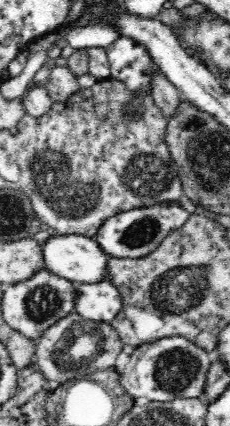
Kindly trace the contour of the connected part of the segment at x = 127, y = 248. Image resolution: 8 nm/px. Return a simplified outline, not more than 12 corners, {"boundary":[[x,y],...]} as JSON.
{"boundary":[[177,201],[114,214],[94,238],[141,258],[187,222]]}

